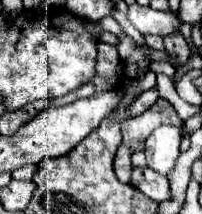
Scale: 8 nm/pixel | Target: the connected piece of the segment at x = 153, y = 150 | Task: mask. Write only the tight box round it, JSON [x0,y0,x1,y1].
[145,126,181,176]

